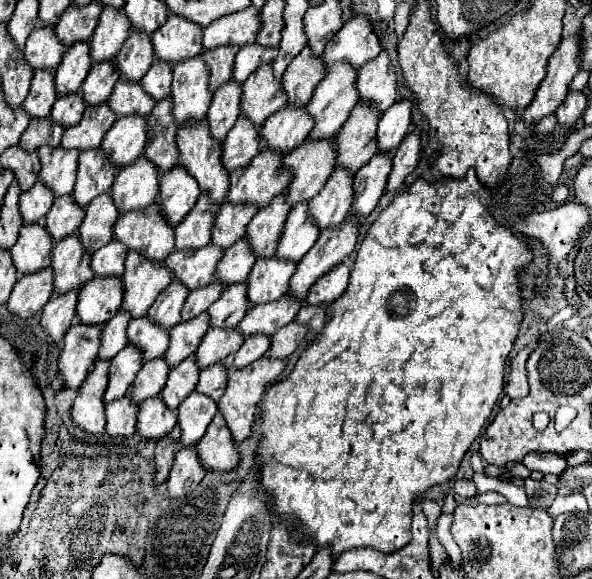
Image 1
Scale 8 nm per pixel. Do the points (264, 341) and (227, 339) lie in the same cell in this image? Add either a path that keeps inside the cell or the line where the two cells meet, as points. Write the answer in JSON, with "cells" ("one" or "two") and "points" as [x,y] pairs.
{"cells":"two","points":[[223,363],[223,361],[227,357],[230,357],[232,354],[235,354],[240,349],[240,346],[242,346],[242,344],[244,343],[245,337]]}

